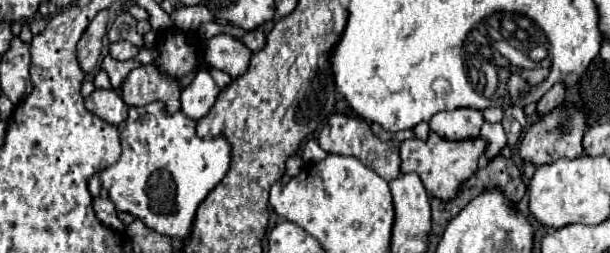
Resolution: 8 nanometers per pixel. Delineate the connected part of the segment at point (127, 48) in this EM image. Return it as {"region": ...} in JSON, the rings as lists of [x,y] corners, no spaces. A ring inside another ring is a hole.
{"region":[[[114,41],[114,43],[108,45],[108,51],[110,51],[110,57],[126,61],[126,59],[134,59],[136,57],[138,47],[128,43],[128,41]]]}

